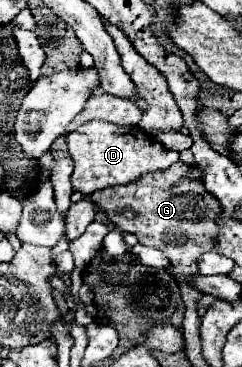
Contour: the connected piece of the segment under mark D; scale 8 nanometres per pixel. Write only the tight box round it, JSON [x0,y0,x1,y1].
[66,121,178,195]

